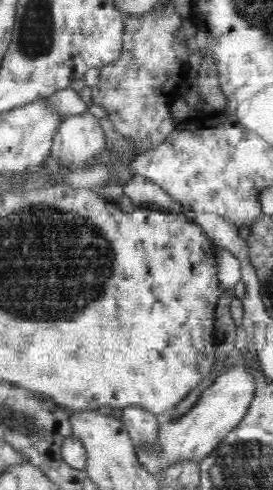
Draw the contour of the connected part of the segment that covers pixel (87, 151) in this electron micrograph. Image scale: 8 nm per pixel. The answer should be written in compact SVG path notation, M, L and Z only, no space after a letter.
M90 108L67 115L54 135L51 151L76 164L89 160L105 147L100 121L102 118L96 117Z

